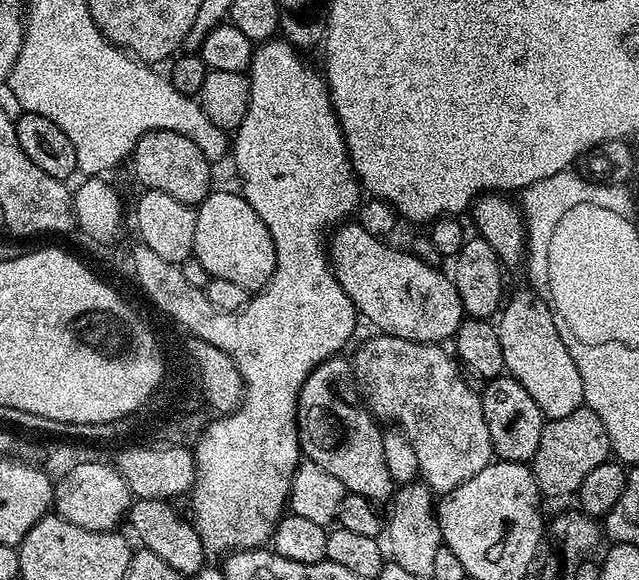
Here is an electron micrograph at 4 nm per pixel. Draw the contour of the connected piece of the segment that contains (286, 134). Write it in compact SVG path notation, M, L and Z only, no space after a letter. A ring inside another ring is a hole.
M273 37L253 50L250 109L246 109L246 117L235 131L230 147L244 186L243 197L254 213L262 217L274 241L276 268L264 290L249 298L248 306L210 317L208 343L222 349L236 363L243 383L243 402L233 413L221 414L212 424L208 423L194 446L196 481L190 491L190 522L208 553L251 551L263 548L271 540L277 521L285 514L288 490L302 462L300 430L296 428L296 402L302 385L318 364L343 352L340 350L356 331L358 312L332 274L326 254L326 232L351 216L348 214L355 209L362 188L352 169L340 119L332 108L328 80L303 58L307 59L280 37Z

